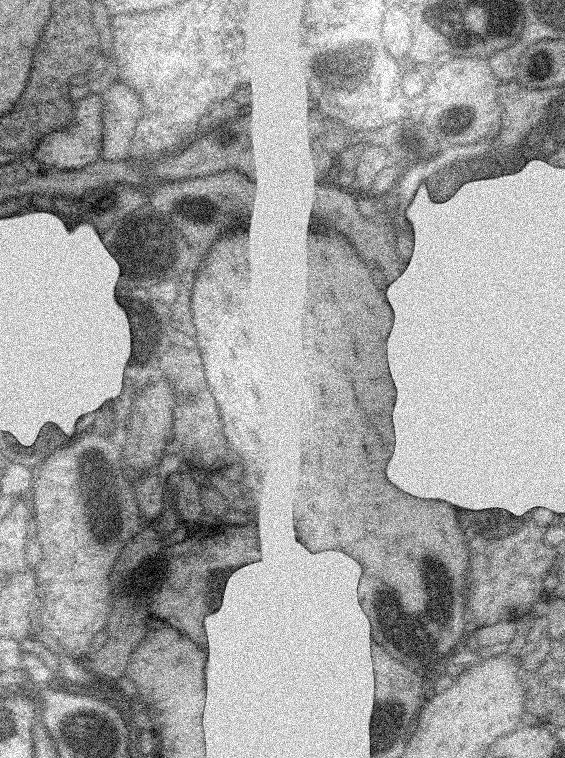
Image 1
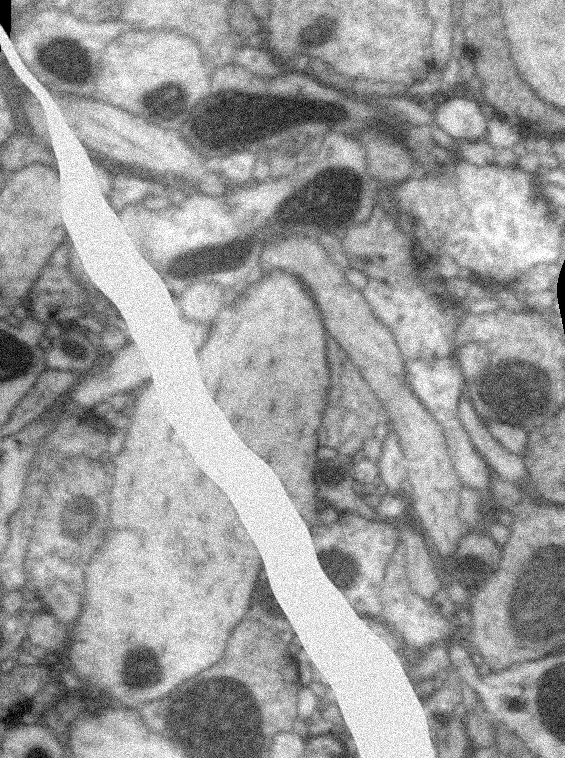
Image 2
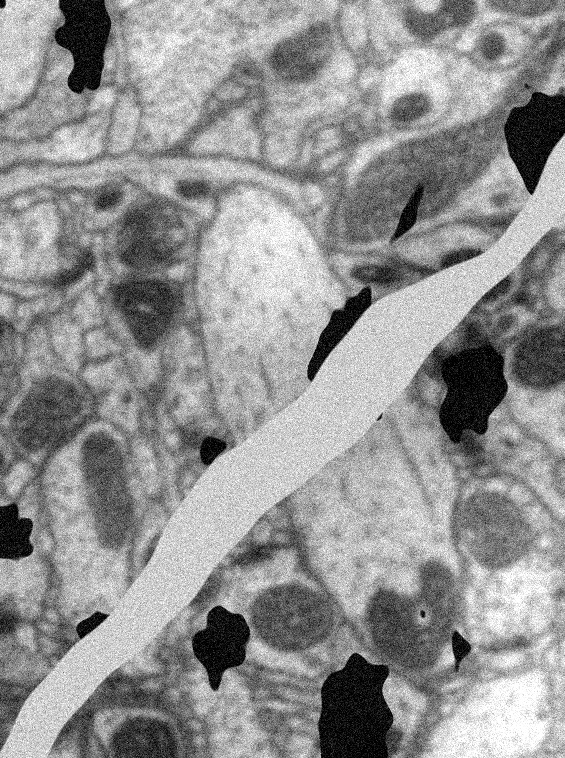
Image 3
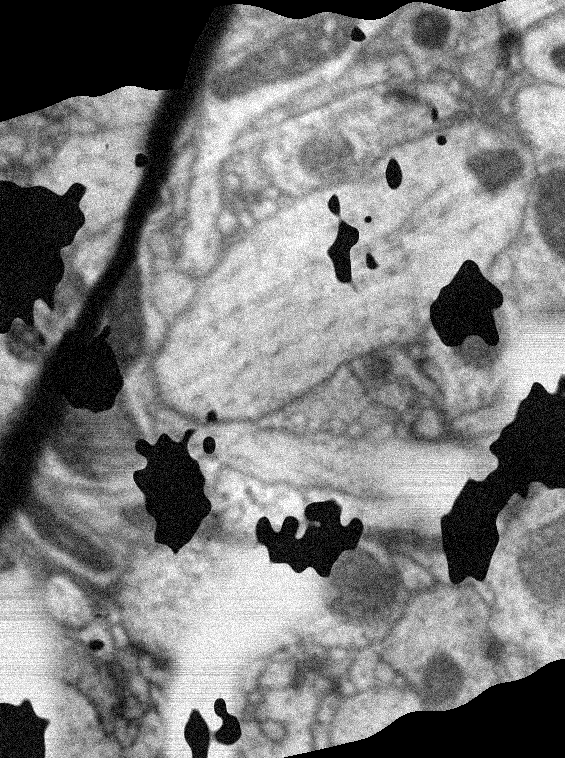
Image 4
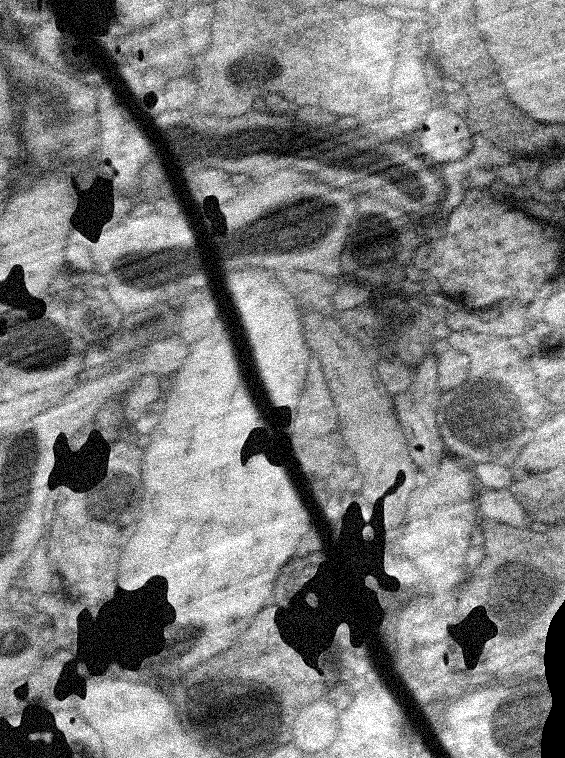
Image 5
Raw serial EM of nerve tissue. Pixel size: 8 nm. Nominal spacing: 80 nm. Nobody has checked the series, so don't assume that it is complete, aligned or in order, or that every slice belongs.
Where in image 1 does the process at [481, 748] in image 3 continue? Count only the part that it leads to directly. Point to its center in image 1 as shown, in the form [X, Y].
[452, 732]

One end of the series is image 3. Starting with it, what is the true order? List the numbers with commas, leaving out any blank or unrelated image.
3, 1, 5, 4, 2

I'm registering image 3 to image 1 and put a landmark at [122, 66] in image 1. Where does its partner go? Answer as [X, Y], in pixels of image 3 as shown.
[130, 54]

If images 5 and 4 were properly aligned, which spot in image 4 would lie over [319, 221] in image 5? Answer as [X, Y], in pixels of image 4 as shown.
[107, 464]

